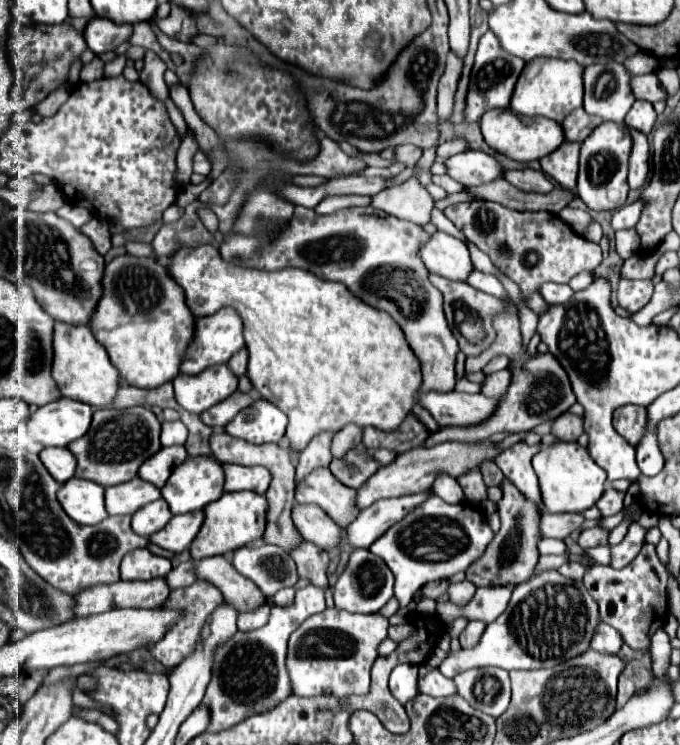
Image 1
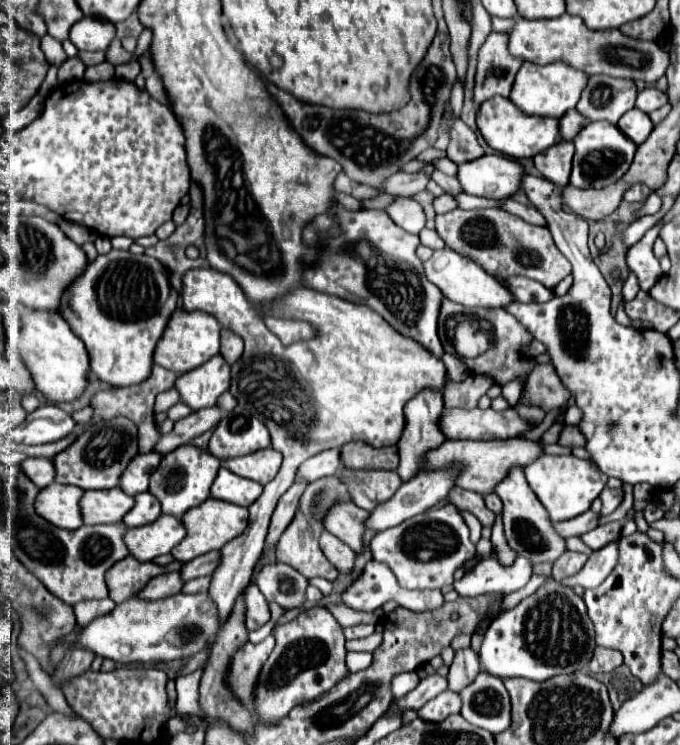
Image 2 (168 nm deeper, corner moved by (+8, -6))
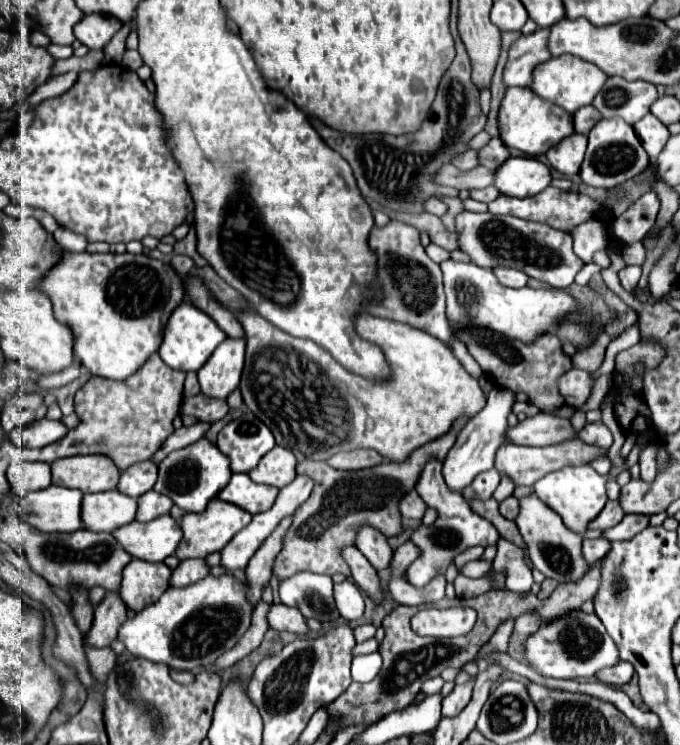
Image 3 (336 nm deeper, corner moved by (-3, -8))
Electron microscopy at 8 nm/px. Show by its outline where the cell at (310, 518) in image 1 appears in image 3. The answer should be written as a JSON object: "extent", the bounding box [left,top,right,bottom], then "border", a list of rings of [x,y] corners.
{"extent":[342,546,384,604],"border":[[[350,546],[342,552],[344,560],[348,562],[350,570],[352,570],[352,578],[354,582],[360,586],[362,592],[366,592],[366,596],[374,602],[374,604],[382,604],[384,602],[384,590],[380,584],[380,578],[376,574],[376,570],[372,568],[372,564],[366,560],[366,556],[356,548]]]}

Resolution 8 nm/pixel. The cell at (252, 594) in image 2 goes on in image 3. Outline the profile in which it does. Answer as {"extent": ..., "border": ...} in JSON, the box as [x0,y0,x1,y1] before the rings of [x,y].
{"extent":[268,604,308,636],"border":[[[274,604],[272,610],[268,612],[268,624],[270,628],[282,632],[292,632],[298,636],[306,636],[308,634],[308,624],[306,618],[300,614],[300,610],[296,608],[288,608],[284,604]]]}

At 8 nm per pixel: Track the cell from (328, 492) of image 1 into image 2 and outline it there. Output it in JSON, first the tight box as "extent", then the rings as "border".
{"extent":[323,502,369,552],"border":[[[337,502],[323,516],[323,524],[331,534],[335,534],[339,540],[351,546],[355,552],[359,552],[361,536],[365,532],[365,526],[361,526],[361,522],[367,516],[369,512],[353,506],[353,502]]]}

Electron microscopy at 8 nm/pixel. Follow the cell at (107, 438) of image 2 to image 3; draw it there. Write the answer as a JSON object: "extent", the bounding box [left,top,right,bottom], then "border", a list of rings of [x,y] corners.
{"extent":[50,456,120,492],"border":[[[68,456],[68,458],[60,458],[52,462],[50,468],[52,468],[52,484],[66,486],[66,488],[78,488],[82,492],[114,490],[120,478],[120,470],[112,464],[112,460],[106,460],[104,456]]]}

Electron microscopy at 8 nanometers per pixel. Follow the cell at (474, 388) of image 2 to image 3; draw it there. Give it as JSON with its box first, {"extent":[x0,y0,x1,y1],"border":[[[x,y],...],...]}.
{"extent":[272,418,468,580],"border":[[[468,418],[458,420],[454,428],[448,434],[444,434],[444,438],[424,444],[422,448],[412,452],[412,456],[406,462],[382,462],[378,466],[352,470],[352,472],[334,470],[326,462],[316,462],[316,460],[298,462],[296,472],[312,478],[314,488],[310,498],[292,516],[292,524],[282,538],[282,550],[274,560],[272,576],[276,576],[278,580],[286,580],[298,572],[314,572],[314,574],[328,574],[328,576],[334,576],[340,572],[344,576],[350,576],[350,568],[342,558],[342,550],[354,544],[358,528],[368,524],[380,530],[386,538],[400,536],[402,514],[398,510],[398,504],[400,504],[398,498],[402,500],[402,496],[406,496],[416,488],[422,468],[430,458],[436,458],[436,460],[446,458],[448,450],[454,446],[456,436],[466,422]]]}

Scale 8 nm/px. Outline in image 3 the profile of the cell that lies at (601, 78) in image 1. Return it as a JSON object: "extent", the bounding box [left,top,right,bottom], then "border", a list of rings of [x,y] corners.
{"extent":[594,76,658,124],"border":[[[612,76],[606,80],[600,94],[594,98],[594,106],[600,110],[604,118],[620,116],[628,124],[644,118],[650,112],[650,106],[658,100],[656,86],[648,82],[628,82],[620,76]]]}

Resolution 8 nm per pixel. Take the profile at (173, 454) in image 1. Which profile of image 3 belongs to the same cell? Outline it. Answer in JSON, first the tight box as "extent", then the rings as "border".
{"extent":[118,460,158,498],"border":[[[150,460],[126,468],[124,474],[120,474],[118,492],[132,496],[132,498],[146,494],[156,482],[156,472],[158,472],[158,466],[152,464]]]}

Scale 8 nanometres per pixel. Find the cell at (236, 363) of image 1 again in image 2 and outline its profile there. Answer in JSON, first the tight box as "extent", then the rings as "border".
{"extent":[221,330,243,364],"border":[[[223,330],[221,332],[221,356],[227,360],[227,364],[233,364],[241,358],[243,352],[243,342],[237,334]]]}

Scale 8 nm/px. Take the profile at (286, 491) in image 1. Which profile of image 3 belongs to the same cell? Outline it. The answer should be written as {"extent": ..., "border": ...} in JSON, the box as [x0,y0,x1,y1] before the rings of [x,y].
{"extent":[248,448,296,488],"border":[[[272,448],[272,452],[268,452],[268,456],[264,456],[264,460],[260,460],[260,464],[248,472],[248,476],[256,482],[262,484],[272,484],[276,488],[284,488],[292,482],[292,478],[296,478],[296,458],[292,456],[292,452],[288,452],[288,448]]]}

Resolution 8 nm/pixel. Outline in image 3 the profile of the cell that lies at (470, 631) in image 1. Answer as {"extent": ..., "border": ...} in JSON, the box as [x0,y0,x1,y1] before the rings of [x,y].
{"extent":[442,680,474,716],"border":[[[474,680],[464,684],[464,686],[456,686],[442,700],[442,716],[456,716],[466,708],[466,704],[470,702],[470,696],[472,696],[472,684],[474,684]]]}

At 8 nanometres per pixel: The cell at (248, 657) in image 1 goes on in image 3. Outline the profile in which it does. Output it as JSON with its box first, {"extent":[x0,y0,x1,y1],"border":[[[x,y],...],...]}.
{"extent":[334,580,364,620],"border":[[[344,580],[342,584],[334,584],[334,598],[336,598],[342,618],[358,620],[364,614],[362,592],[350,580]]]}

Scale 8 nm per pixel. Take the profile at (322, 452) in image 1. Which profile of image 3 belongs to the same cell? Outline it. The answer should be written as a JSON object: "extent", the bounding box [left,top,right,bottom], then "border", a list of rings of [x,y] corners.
{"extent":[246,518,292,604],"border":[[[284,518],[280,522],[280,526],[272,532],[272,536],[266,538],[266,542],[256,550],[256,554],[250,558],[248,566],[246,566],[246,576],[248,576],[248,584],[250,584],[250,590],[248,590],[248,600],[252,604],[256,604],[262,596],[262,586],[266,582],[270,582],[270,574],[272,574],[272,564],[274,564],[274,558],[276,554],[280,552],[280,540],[284,536],[284,530],[288,528],[292,520],[290,518]]]}

